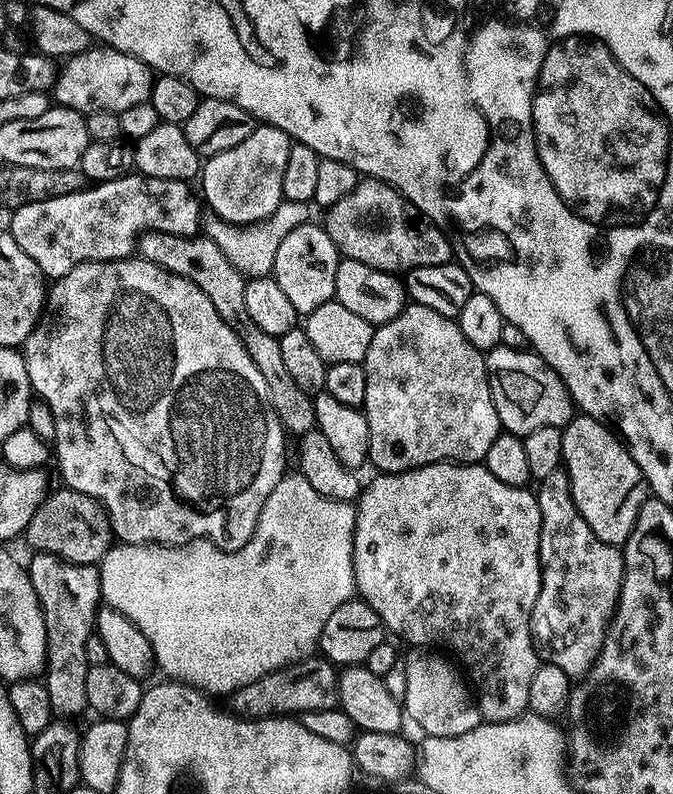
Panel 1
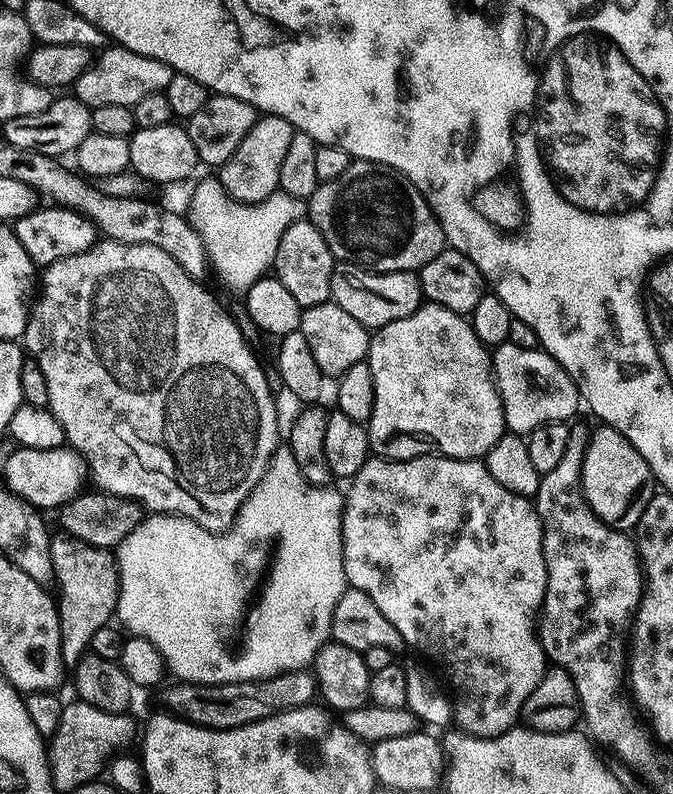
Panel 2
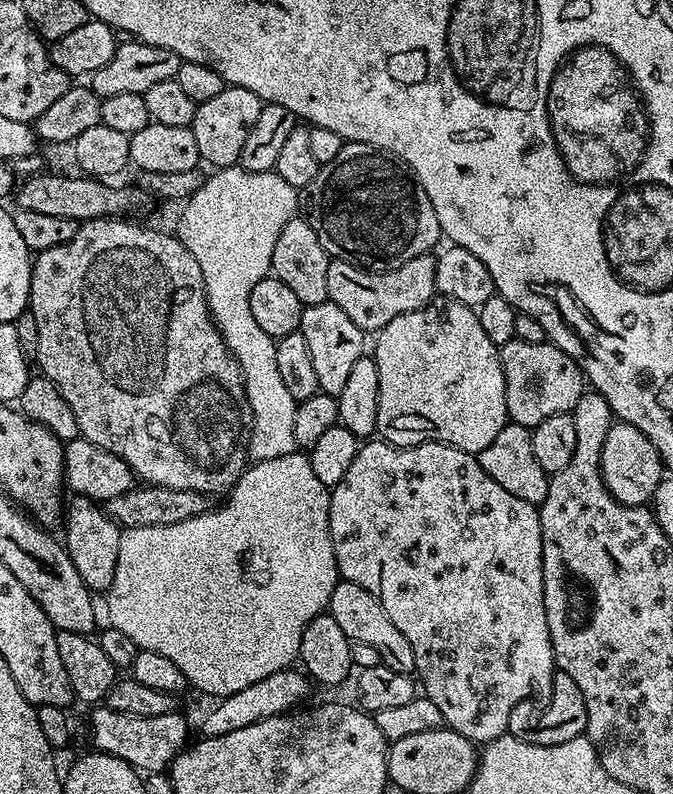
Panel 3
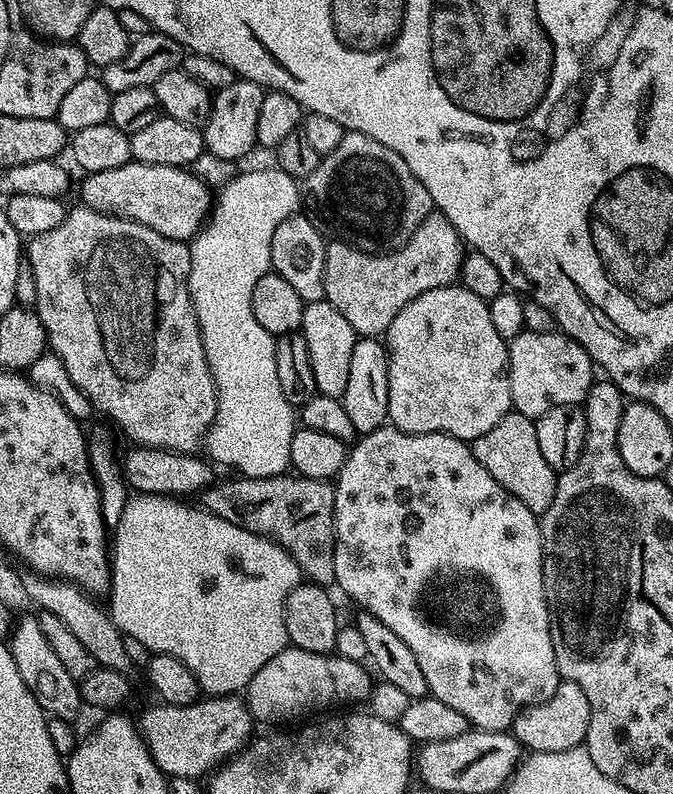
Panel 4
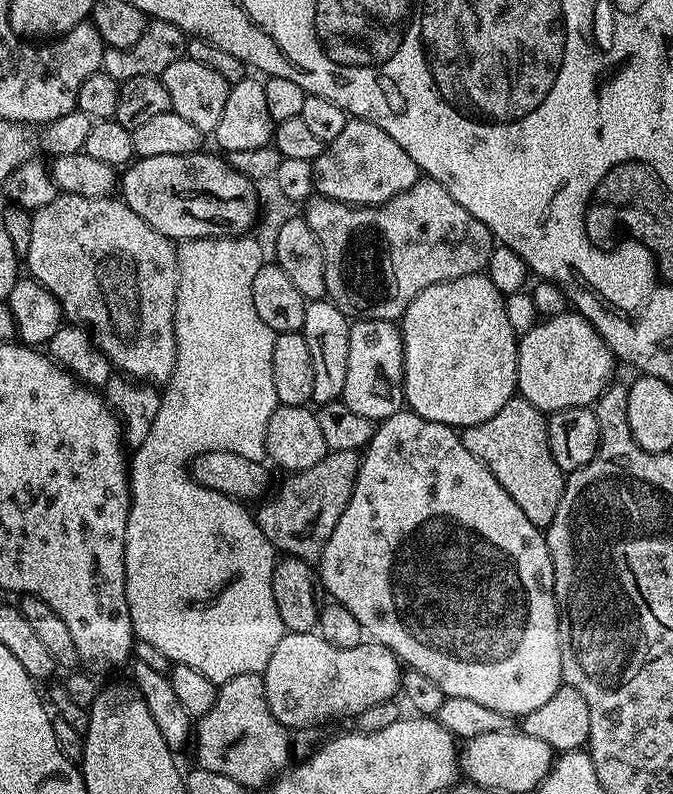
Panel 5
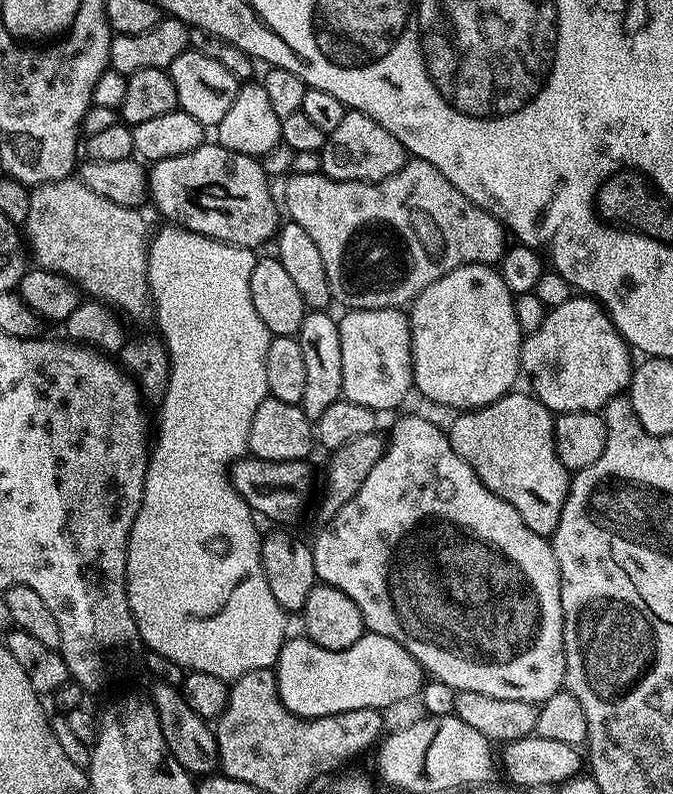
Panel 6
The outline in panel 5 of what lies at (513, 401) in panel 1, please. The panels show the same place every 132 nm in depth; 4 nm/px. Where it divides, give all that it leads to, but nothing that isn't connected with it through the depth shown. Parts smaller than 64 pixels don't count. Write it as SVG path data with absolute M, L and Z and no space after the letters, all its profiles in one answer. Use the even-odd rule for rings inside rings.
M569 310L541 319L528 333L519 337L516 350L516 386L523 400L545 414L567 408L587 408L595 405L596 399L613 383L612 364L614 365L612 351L606 346L598 330L594 330L594 326L585 316Z

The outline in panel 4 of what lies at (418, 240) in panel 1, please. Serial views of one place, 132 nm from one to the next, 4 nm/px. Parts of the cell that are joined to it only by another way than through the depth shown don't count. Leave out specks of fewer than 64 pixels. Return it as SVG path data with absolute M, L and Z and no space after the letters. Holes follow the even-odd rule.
M345 131L335 150L320 157L314 174L307 176L306 204L333 237L377 254L402 247L434 212L426 186L399 154L366 134L350 131Z

